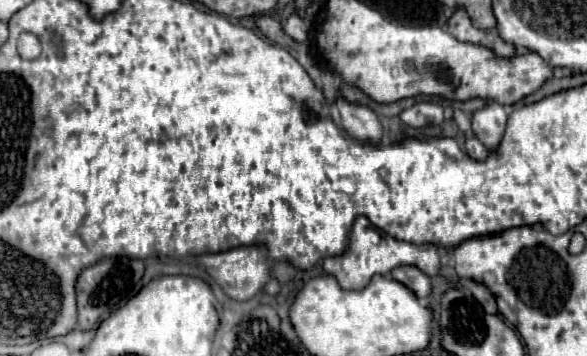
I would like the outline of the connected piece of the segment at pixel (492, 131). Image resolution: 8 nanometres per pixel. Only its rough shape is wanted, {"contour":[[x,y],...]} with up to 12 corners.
{"contour":[[489,102],[473,114],[475,138],[495,150],[503,138],[507,112]]}

